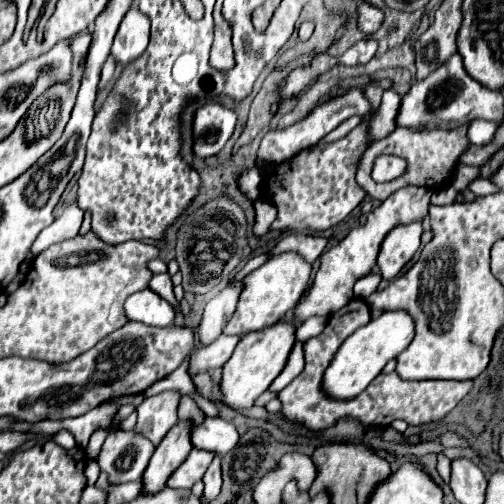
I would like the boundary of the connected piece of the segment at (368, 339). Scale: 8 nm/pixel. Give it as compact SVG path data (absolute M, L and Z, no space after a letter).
M388 310L380 318L370 320L366 326L358 328L352 336L348 336L340 350L336 352L332 364L324 374L324 392L336 400L352 400L360 394L386 366L388 360L396 358L414 338L414 320L406 310Z

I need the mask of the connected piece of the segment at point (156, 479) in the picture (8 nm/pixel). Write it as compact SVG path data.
M188 420L174 424L174 428L156 446L156 452L142 476L144 492L160 492L170 474L188 458L194 448L190 442L190 426L192 422Z

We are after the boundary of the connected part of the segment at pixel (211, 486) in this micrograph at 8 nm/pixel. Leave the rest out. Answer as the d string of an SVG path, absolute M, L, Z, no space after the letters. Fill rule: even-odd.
M218 454L214 456L212 464L208 466L208 470L206 470L206 474L204 474L202 482L204 482L204 496L206 496L206 500L214 500L214 498L218 496L218 492L220 492L220 486L222 486L220 456L218 456Z

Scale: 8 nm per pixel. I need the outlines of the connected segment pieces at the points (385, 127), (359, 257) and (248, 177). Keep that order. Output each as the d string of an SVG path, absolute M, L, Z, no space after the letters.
M386 90L382 96L382 104L376 114L370 118L370 132L374 140L388 136L396 128L396 116L400 110L400 96L392 90Z
M402 188L400 192L394 192L388 200L384 200L378 208L374 208L368 214L368 222L364 226L354 228L342 242L332 246L328 252L320 256L320 268L312 280L312 286L302 296L302 300L296 306L296 318L306 320L310 316L330 316L344 308L352 300L352 286L358 278L366 276L376 266L376 256L380 250L380 242L384 236L398 224L408 224L412 220L422 220L428 214L432 190L430 188Z
M252 166L252 168L242 170L242 174L238 178L238 188L250 202L256 202L260 198L260 182L262 182L262 176L260 176L258 168Z

